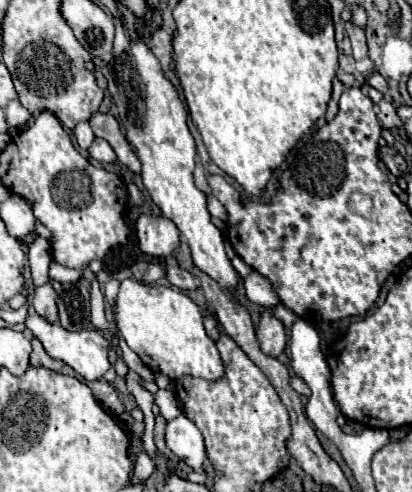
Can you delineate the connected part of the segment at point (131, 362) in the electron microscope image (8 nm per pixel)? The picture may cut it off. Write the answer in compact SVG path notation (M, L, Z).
M116 332L116 338L118 338L118 344L120 344L120 350L122 350L122 358L124 358L124 362L126 362L126 366L132 370L132 372L136 372L136 374L140 374L142 378L146 378L146 380L154 380L154 374L152 374L152 370L148 370L142 362L140 362L140 358L126 346L126 342L120 338L120 334Z

